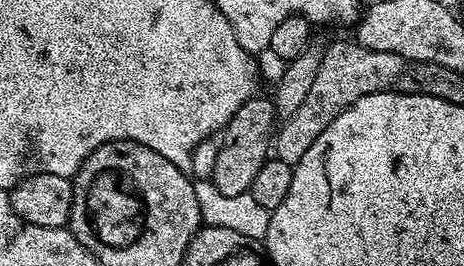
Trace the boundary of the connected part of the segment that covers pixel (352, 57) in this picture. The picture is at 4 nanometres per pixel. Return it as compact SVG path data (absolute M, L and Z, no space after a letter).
M352 39L336 41L332 46L329 44L322 55L322 63L318 63L318 75L314 75L314 84L306 94L306 99L298 107L298 111L294 111L294 115L279 126L275 134L275 160L290 166L296 165L298 159L306 155L310 143L314 143L314 139L318 139L318 135L322 135L322 131L326 131L330 123L334 123L338 115L346 111L346 107L358 103L358 99L366 95L391 90L405 64L404 58L396 53L370 51L357 45Z

